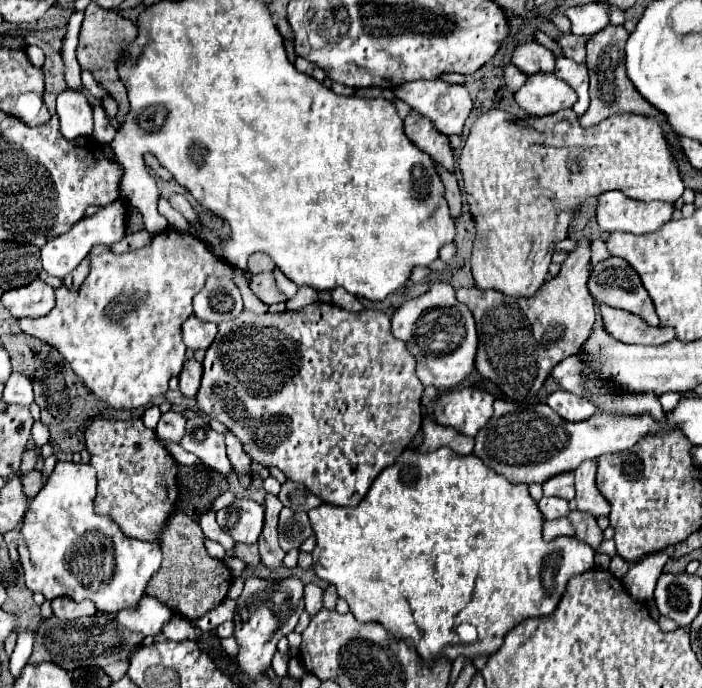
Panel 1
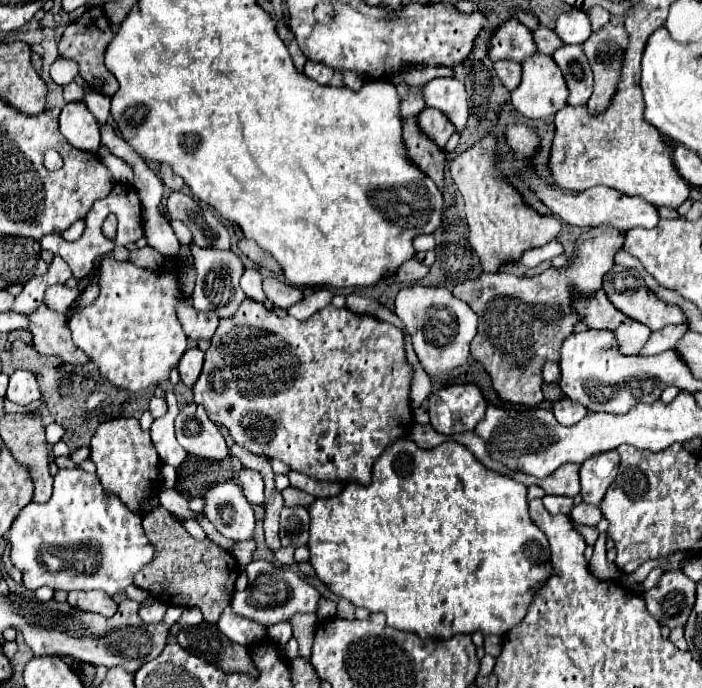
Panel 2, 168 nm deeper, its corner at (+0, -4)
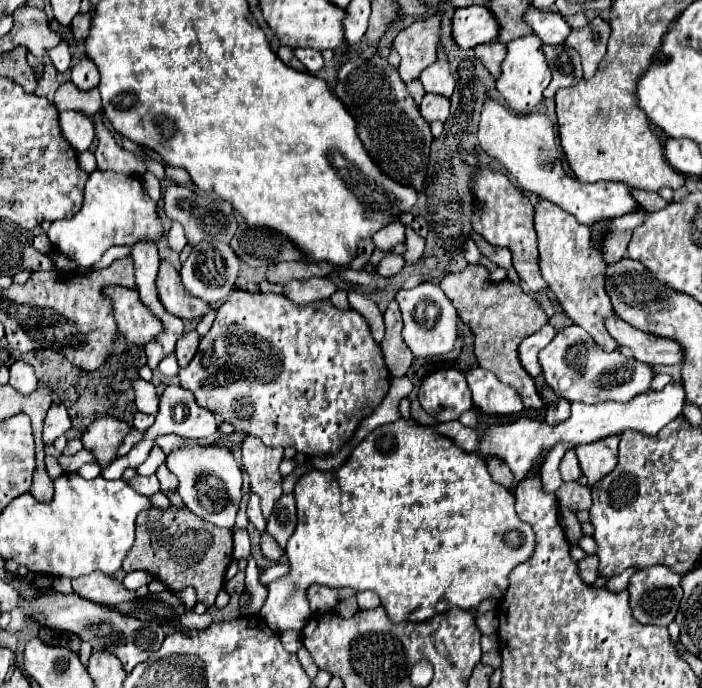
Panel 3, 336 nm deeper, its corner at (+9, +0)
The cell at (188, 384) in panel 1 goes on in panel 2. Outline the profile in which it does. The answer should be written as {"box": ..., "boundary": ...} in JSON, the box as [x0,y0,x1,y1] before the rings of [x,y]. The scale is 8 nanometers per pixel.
{"box":[178,347,204,387],"boundary":[[[192,347],[182,355],[182,361],[178,363],[178,371],[180,371],[180,379],[184,385],[192,387],[198,381],[202,363],[204,363],[204,353],[198,347]]]}

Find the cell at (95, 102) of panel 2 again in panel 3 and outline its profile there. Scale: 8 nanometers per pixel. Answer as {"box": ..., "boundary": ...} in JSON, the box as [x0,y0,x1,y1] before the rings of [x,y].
{"box":[93,113,145,175],"boundary":[[[103,113],[93,115],[95,123],[95,135],[97,135],[97,169],[99,171],[115,171],[115,173],[127,173],[127,175],[143,175],[145,165],[141,159],[137,159],[133,153],[125,151],[117,145],[113,133],[103,125]]]}

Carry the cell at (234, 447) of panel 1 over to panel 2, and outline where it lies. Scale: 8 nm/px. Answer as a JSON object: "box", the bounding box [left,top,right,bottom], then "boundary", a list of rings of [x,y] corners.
{"box":[238,469,264,505],"boundary":[[[244,469],[240,473],[240,477],[238,477],[238,485],[244,489],[246,499],[252,505],[262,505],[262,501],[264,501],[264,483],[262,483],[260,473],[254,473],[250,469]]]}

